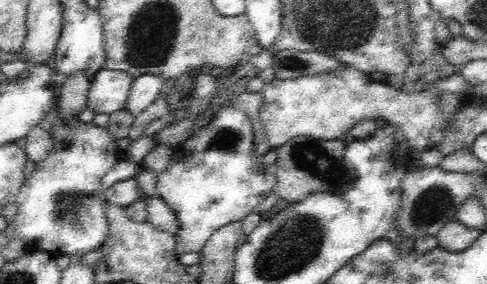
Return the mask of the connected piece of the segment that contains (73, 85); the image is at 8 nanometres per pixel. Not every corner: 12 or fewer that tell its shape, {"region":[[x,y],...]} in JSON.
{"region":[[69,75],[58,95],[58,117],[87,108],[90,79]]}

